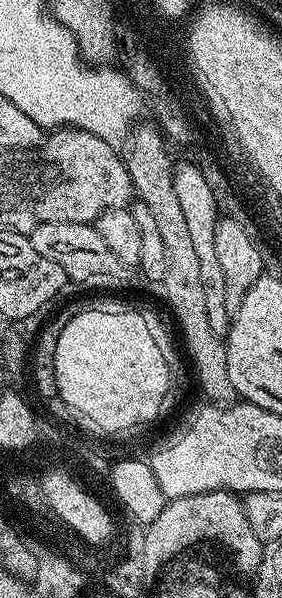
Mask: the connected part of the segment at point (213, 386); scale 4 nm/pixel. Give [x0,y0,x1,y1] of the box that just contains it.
[123,123,238,407]

